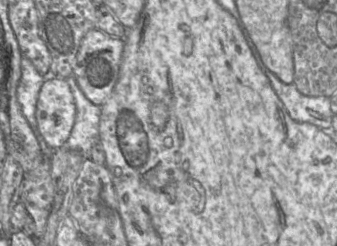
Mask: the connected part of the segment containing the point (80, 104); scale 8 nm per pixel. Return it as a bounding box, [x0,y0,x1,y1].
[63,76,101,158]

